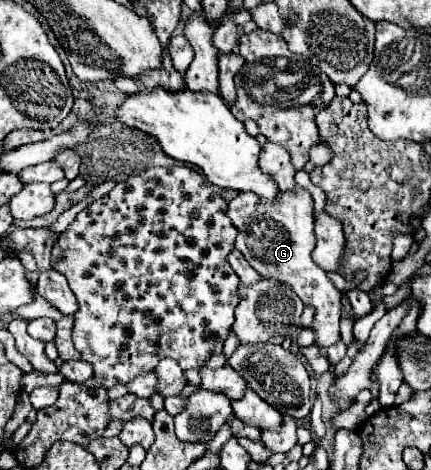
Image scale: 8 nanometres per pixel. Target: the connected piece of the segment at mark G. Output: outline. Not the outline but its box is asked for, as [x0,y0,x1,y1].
[228,187,342,347]

